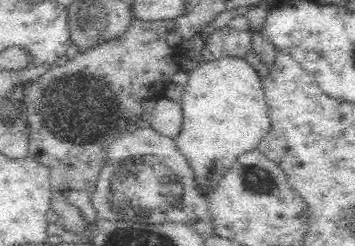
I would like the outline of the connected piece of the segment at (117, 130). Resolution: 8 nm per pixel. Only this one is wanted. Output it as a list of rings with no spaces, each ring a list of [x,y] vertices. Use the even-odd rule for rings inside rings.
[[[134,16],[128,22],[127,29],[117,37],[103,41],[93,39],[87,49],[75,52],[74,57],[68,58],[64,65],[51,67],[45,75],[25,84],[23,107],[31,123],[28,155],[50,166],[54,193],[63,196],[71,207],[77,208],[90,225],[98,221],[91,198],[111,143],[144,117],[146,106],[170,86],[171,75],[177,71],[187,74],[201,63],[187,56],[182,57],[179,63],[176,61],[173,48],[165,40],[165,35],[173,29],[177,30],[172,19],[147,21]]]

